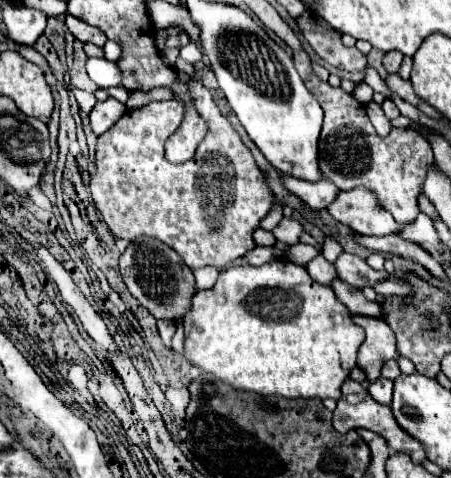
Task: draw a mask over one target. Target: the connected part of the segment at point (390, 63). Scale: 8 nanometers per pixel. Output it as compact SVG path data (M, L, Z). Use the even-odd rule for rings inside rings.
M395 50L387 52L385 58L383 58L383 66L385 66L387 72L397 72L399 66L401 66L401 62L403 62L403 54L395 52Z

